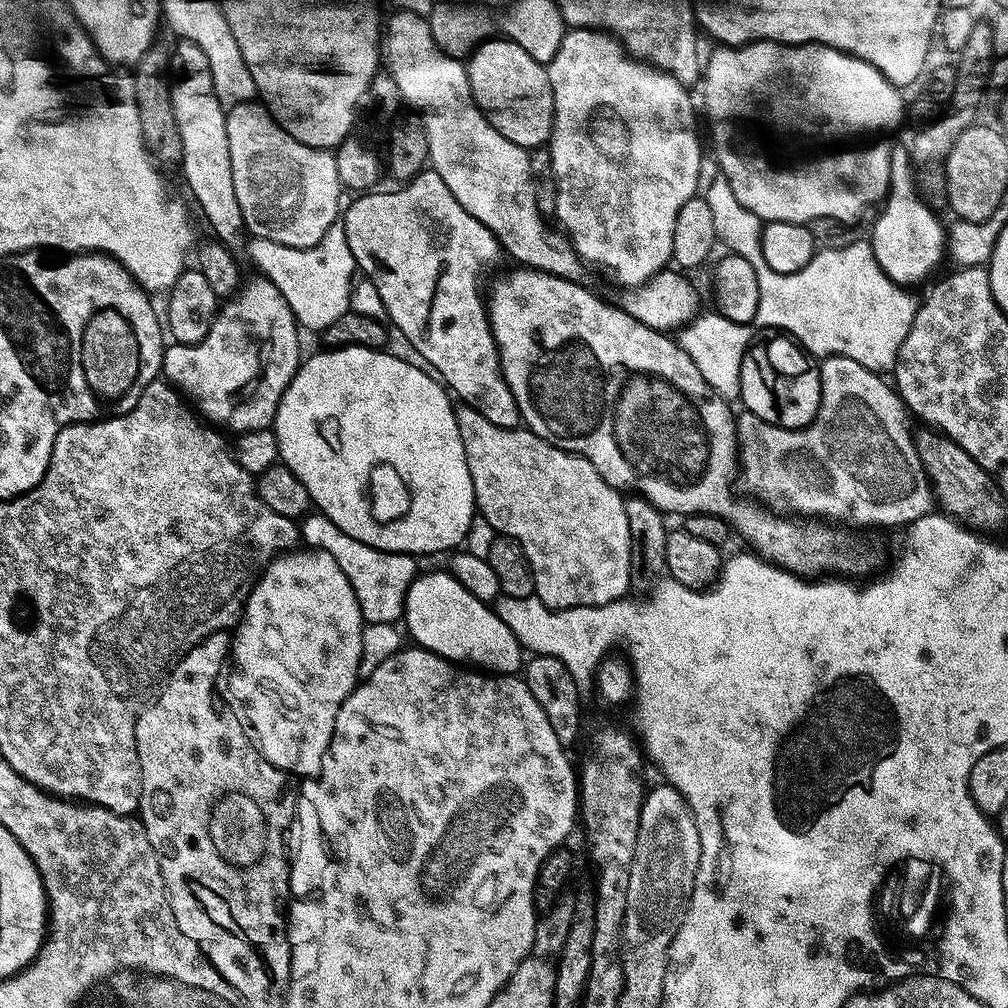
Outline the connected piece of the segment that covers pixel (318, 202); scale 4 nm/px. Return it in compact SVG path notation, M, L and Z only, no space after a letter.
M260 102L243 104L242 106L231 109L231 111L228 112L226 134L230 134L230 162L234 166L234 194L238 194L238 206L242 206L242 218L244 219L245 229L257 240L278 242L282 246L290 246L291 248L313 248L314 246L318 246L322 242L322 238L326 238L326 234L342 216L342 204L340 208L342 185L340 183L338 162L336 161L335 155L333 155L331 151L322 148L311 148L302 142L298 142L298 138L294 138L288 133L288 131L272 117L272 113L264 107L263 103Z

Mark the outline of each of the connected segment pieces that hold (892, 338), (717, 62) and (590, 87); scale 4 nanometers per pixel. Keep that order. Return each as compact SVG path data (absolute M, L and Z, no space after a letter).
M857 239L849 248L830 248L817 251L816 256L798 274L783 276L774 274L768 264L753 264L761 286L761 304L753 325L734 323L719 313L699 315L687 325L678 336L678 343L693 358L707 384L717 395L732 398L737 395L740 386L740 367L745 354L755 339L754 330L773 330L792 337L799 342L804 351L816 358L845 356L858 366L866 366L866 370L888 374L893 371L900 357L902 346L914 326L914 318L918 314L921 301L915 300L907 287L900 287L880 268L875 258L875 250L867 239Z
M761 40L754 44L746 44L743 48L729 48L727 46L720 46L711 53L712 57L707 57L706 67L702 72L702 89L704 88L704 104L708 107L708 120L712 123L712 140L716 143L716 153L714 153L714 159L720 166L720 171L724 177L730 182L730 186L734 190L734 195L737 196L738 202L742 202L742 206L746 206L746 210L750 210L752 214L759 217L762 222L768 224L777 224L778 222L786 222L787 224L803 224L805 226L811 226L818 218L834 218L835 220L843 220L845 222L852 222L855 216L860 216L867 210L871 204L879 205L881 201L889 194L889 188L891 186L891 152L893 145L888 144L888 140L884 135L887 132L892 132L900 123L903 122L904 116L906 120L906 100L902 97L901 89L898 89L889 82L884 75L878 71L874 66L870 66L864 60L859 60L853 56L847 56L845 52L839 52L833 48L827 48L824 44L778 44L775 40Z
M578 28L569 31L568 36L562 42L562 50L558 50L554 62L547 65L547 69L550 86L554 86L554 102L556 103L554 130L550 141L552 165L556 175L554 219L557 222L555 221L555 223L571 240L572 248L585 265L597 264L600 268L612 268L617 282L625 284L623 286L625 289L640 288L673 263L674 226L678 226L678 214L682 214L682 206L686 206L686 202L695 200L698 196L698 170L702 170L706 152L700 149L700 136L696 133L696 108L692 105L693 93L670 73L662 72L658 68L633 59L628 55L625 45L616 36L604 30Z

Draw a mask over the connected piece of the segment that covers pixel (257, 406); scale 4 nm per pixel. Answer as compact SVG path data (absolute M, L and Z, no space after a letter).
M255 279L249 284L247 281L240 291L221 307L210 334L203 342L195 346L177 347L177 352L165 351L162 369L167 383L183 393L205 421L221 429L229 428L230 431L236 432L235 434L269 430L275 425L282 398L291 386L292 379L300 371L302 363L302 329L297 324L286 298L282 298L278 286L274 286L269 280Z

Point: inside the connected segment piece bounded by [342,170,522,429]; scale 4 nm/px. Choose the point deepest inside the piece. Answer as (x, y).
(418, 245)

